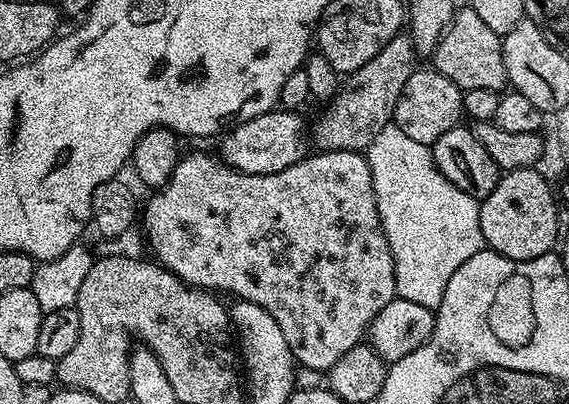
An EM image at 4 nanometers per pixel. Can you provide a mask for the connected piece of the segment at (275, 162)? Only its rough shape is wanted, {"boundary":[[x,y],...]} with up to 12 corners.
{"boundary":[[274,108],[224,135],[220,157],[244,174],[291,168],[305,122]]}

